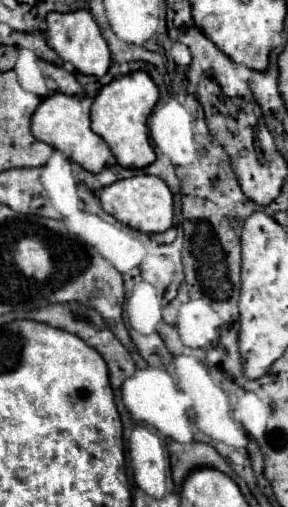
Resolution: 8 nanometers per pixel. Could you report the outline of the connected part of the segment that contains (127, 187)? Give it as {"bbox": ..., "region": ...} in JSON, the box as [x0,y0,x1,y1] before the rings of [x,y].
{"bbox":[99,174,173,234],"region":[[[139,174],[125,180],[117,180],[99,192],[99,200],[107,214],[115,216],[121,224],[127,224],[145,234],[165,232],[173,224],[173,196],[167,184],[157,176]]]}

